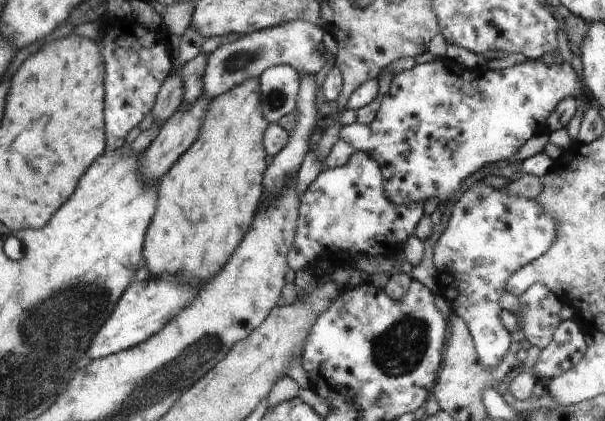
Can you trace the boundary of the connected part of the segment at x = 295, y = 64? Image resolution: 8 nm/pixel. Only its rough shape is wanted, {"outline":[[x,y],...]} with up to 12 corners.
{"outline":[[298,19],[228,38],[208,55],[203,96],[287,64],[309,76],[323,31]]}

